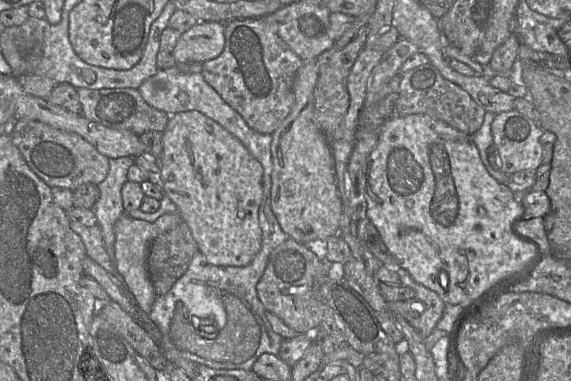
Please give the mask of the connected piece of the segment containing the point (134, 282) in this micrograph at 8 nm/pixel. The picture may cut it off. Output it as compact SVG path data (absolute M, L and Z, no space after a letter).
M179 212L163 214L153 223L133 219L127 213L124 213L115 223L115 269L125 280L125 287L136 305L147 315L149 315L157 297L147 268L150 245L158 235L174 229L182 221Z

